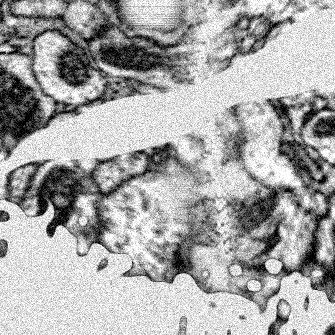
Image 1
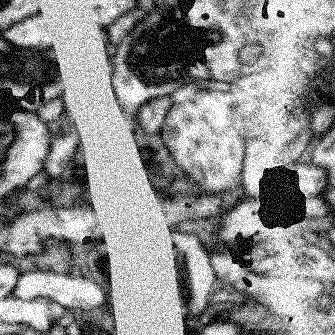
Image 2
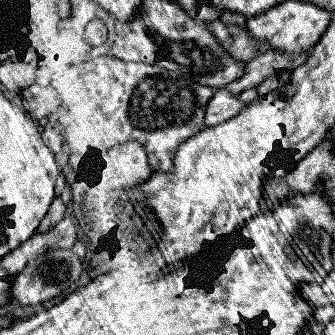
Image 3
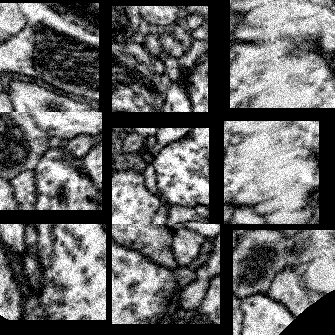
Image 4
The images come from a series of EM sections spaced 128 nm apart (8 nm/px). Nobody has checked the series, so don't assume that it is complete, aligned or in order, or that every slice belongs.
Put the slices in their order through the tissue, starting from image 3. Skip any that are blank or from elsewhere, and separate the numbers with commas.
3, 2, 1, 4

